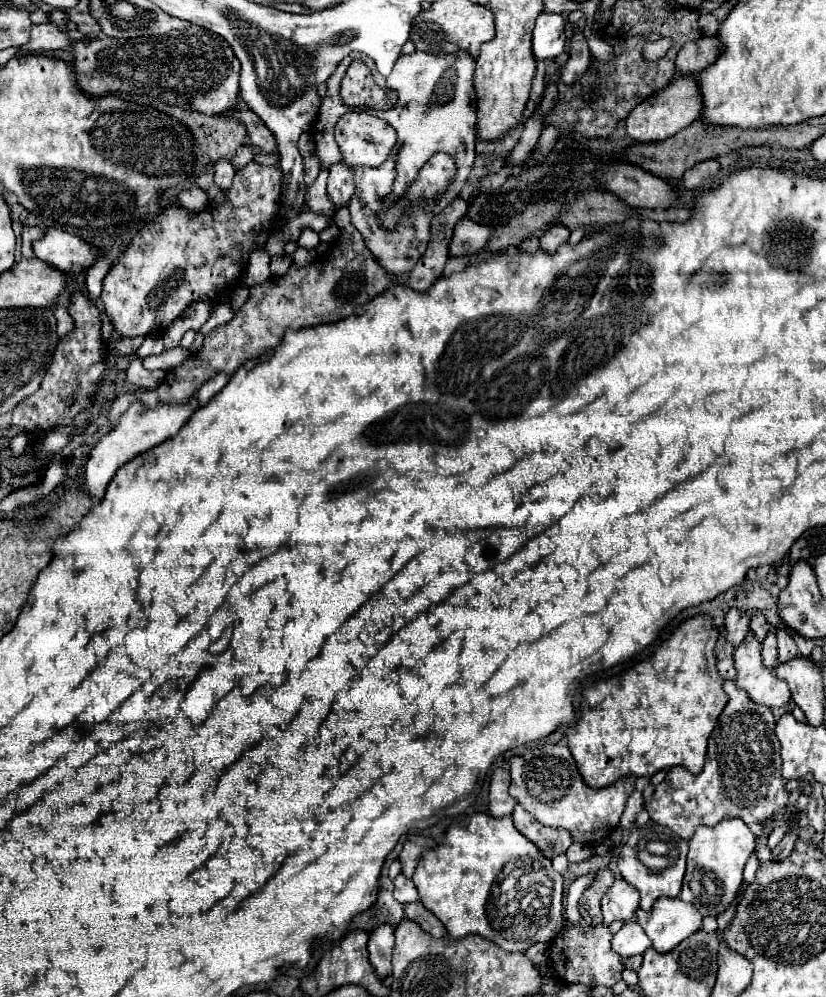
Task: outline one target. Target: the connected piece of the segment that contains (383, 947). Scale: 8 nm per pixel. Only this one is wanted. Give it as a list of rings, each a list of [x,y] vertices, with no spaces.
[[[388,924],[376,926],[368,940],[370,964],[380,980],[392,976],[392,948],[394,948],[394,930]]]

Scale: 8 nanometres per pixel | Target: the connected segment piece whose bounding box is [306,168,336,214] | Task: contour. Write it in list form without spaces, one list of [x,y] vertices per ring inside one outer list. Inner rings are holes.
[[[322,168],[320,174],[318,174],[318,178],[316,178],[316,182],[306,188],[306,204],[308,204],[314,212],[324,212],[324,214],[328,214],[328,212],[336,210],[334,204],[330,202],[328,194],[326,194],[328,174],[329,169]]]

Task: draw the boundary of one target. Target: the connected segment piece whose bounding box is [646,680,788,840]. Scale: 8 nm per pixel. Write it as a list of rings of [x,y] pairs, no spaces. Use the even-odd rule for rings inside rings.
[[[732,680],[724,682],[724,692],[728,694],[728,704],[718,718],[716,728],[710,734],[708,756],[704,770],[694,776],[682,768],[670,768],[666,780],[656,786],[654,796],[646,804],[650,818],[662,826],[668,826],[678,836],[690,840],[696,826],[714,826],[724,818],[742,818],[750,828],[758,828],[764,820],[772,818],[782,806],[788,804],[788,792],[784,790],[786,780],[780,776],[780,742],[774,734],[774,716],[766,706],[758,706],[734,686]]]

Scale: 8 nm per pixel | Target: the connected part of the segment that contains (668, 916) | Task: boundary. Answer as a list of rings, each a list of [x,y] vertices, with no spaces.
[[[658,898],[650,912],[636,912],[638,924],[652,940],[656,952],[670,952],[702,928],[702,914],[680,898]]]

